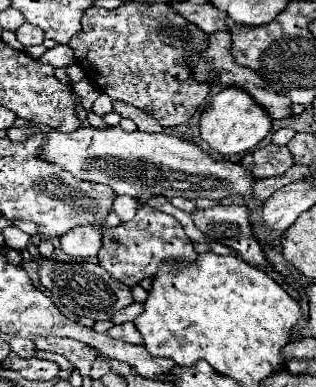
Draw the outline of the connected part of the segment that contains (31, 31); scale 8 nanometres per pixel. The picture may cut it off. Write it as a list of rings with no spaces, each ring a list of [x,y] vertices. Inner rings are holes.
[[[24,22],[24,24],[16,30],[16,38],[18,38],[18,42],[24,44],[24,46],[34,46],[34,44],[42,44],[44,34],[42,34],[40,28]]]

